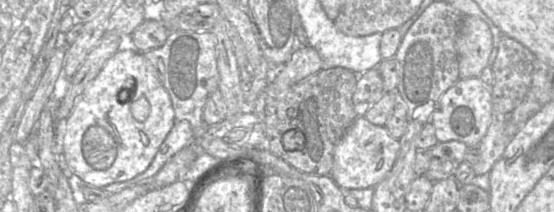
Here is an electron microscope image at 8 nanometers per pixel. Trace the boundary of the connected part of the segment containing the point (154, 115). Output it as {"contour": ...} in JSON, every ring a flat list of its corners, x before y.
{"contour":[[122,47,107,60,99,74,86,86,66,119,63,152,71,172,91,187,102,188,143,173,153,161,175,123,168,91,144,52]]}

